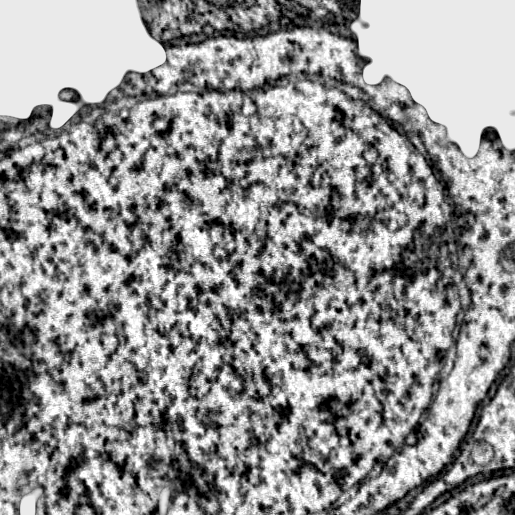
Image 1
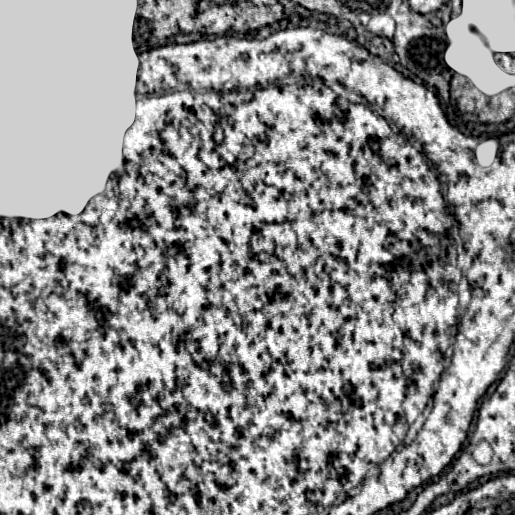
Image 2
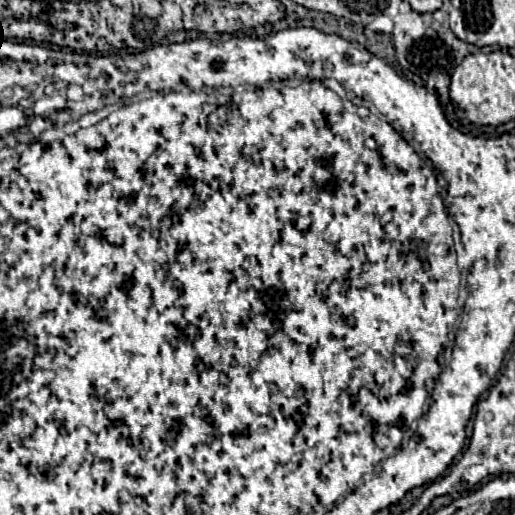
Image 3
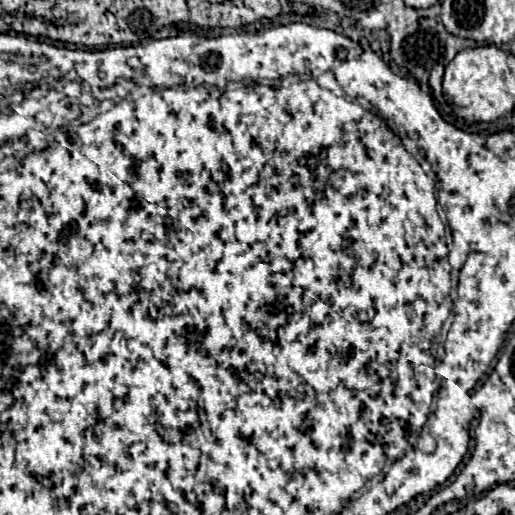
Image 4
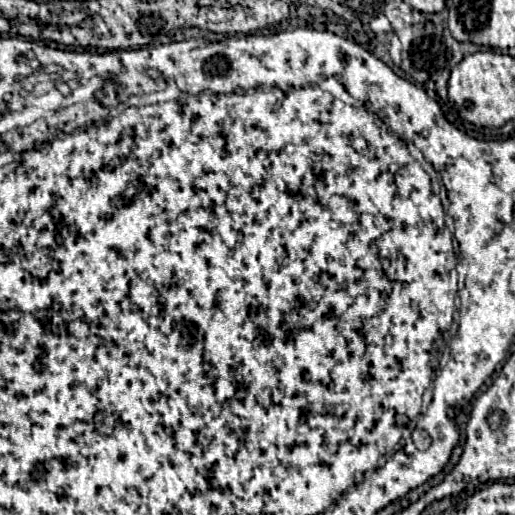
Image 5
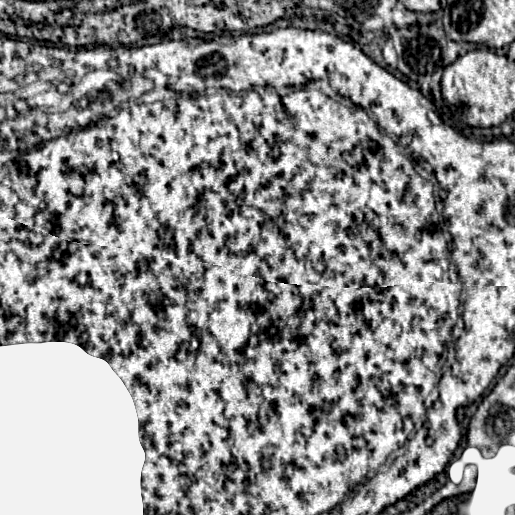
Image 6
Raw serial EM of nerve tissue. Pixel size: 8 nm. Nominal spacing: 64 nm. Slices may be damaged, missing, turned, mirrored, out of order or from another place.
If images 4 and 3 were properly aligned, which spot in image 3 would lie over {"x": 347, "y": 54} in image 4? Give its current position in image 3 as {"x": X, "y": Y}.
{"x": 353, "y": 59}

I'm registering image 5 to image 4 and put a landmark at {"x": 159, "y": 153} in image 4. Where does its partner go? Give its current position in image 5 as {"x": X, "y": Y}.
{"x": 165, "y": 158}

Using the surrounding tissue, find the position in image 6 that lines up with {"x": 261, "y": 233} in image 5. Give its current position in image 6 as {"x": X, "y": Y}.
{"x": 255, "y": 232}

